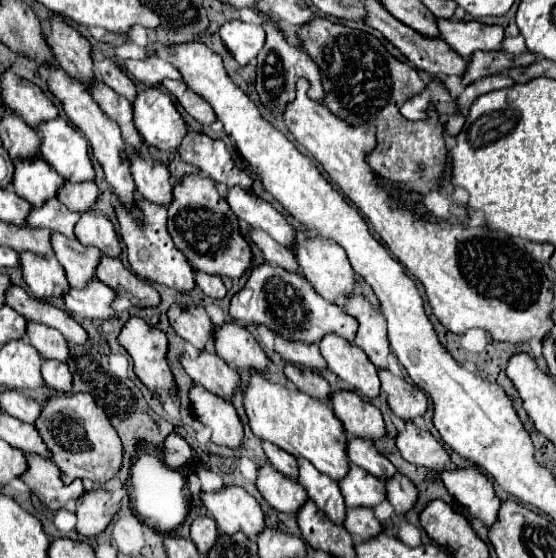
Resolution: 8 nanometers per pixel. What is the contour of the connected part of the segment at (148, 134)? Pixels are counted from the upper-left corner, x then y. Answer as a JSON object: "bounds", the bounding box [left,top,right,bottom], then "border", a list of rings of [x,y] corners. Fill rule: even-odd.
{"bounds":[132,88,186,148],"border":[[[144,88],[132,102],[134,126],[148,146],[176,148],[186,134],[186,124],[170,96],[158,88]]]}

